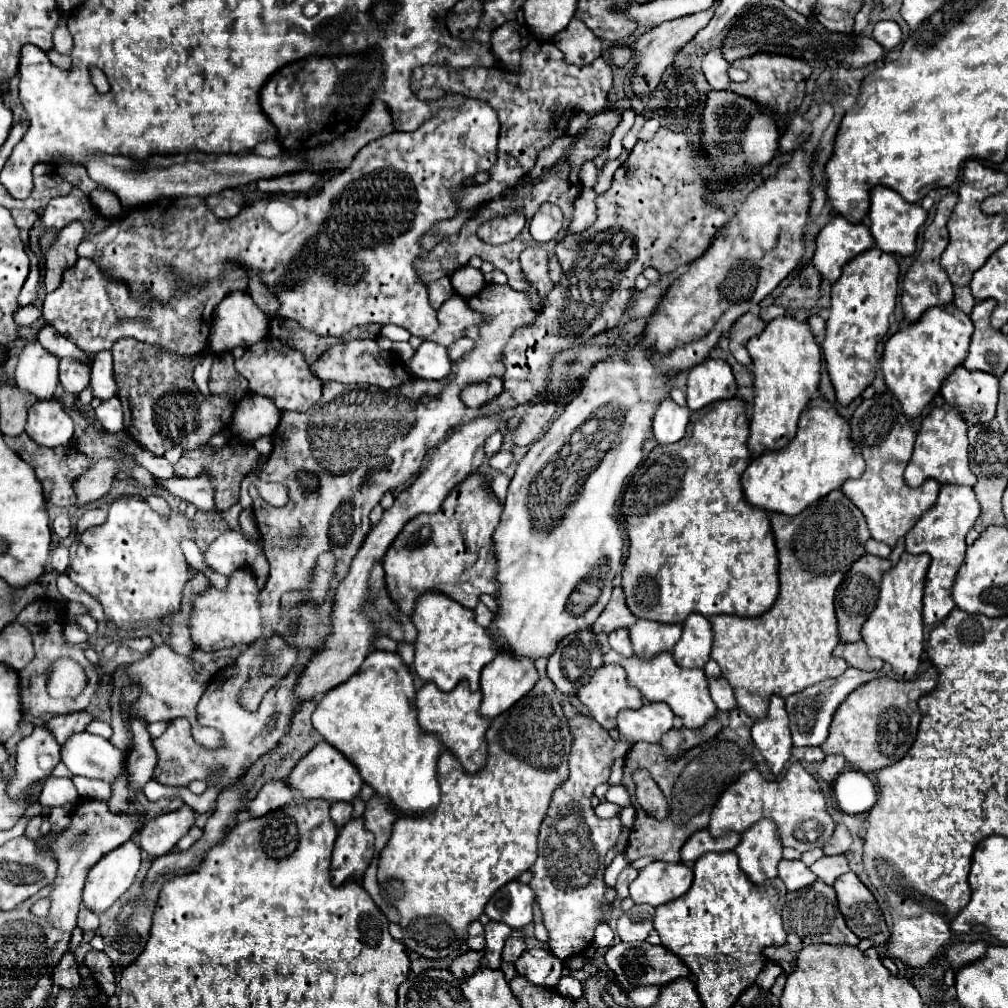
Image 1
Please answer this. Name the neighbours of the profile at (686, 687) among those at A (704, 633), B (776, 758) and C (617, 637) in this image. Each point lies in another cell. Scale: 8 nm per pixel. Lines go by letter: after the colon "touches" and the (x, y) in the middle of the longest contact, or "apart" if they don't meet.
A: touches (683, 667)
B: apart
C: touches (621, 654)

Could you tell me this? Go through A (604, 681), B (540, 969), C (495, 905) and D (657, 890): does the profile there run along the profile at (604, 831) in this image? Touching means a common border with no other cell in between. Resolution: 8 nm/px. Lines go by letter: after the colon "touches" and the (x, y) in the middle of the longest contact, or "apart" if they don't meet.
A: touches (599, 723)
B: touches (555, 955)
C: touches (534, 892)
D: apart

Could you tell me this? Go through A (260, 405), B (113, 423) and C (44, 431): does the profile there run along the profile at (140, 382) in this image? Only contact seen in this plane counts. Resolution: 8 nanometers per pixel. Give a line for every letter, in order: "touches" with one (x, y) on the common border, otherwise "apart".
A: touches (231, 415)
B: touches (122, 412)
C: apart

